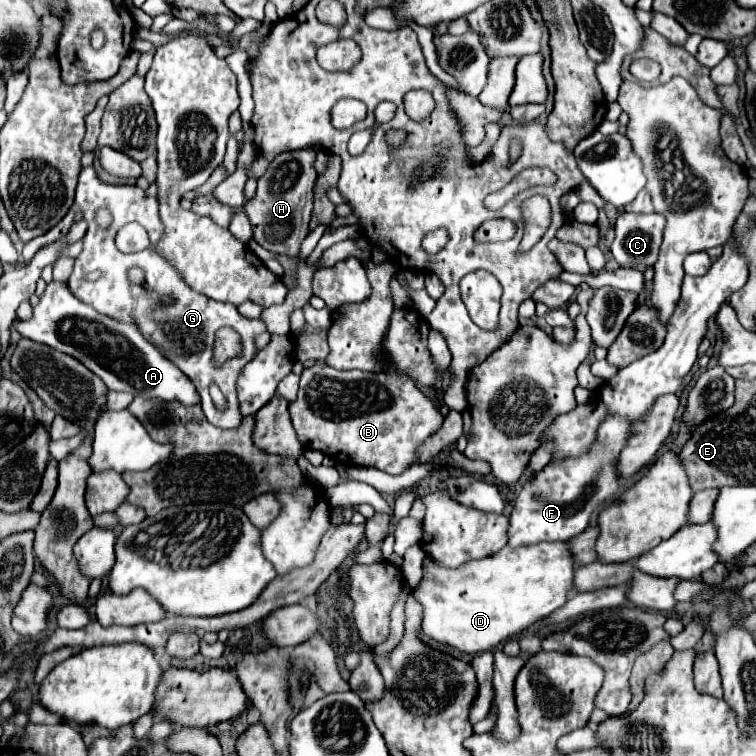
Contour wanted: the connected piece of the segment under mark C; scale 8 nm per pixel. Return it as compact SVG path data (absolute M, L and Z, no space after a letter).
M621 212L615 220L615 240L611 252L621 266L645 270L659 256L665 220L657 214L627 214Z

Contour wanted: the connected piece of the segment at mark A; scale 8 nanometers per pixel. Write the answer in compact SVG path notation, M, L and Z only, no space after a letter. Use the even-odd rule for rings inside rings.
M49 282L39 304L33 308L33 318L19 322L17 330L29 340L75 356L93 374L97 374L109 390L131 392L133 396L159 398L165 402L177 400L185 406L199 404L199 394L193 382L149 340L145 340L141 332L133 328L133 324L115 322L109 316L95 312L91 306L75 300L75 296L67 292L67 284Z

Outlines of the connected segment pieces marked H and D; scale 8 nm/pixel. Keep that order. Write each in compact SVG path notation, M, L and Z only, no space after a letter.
M291 150L279 154L259 178L255 196L243 206L243 212L249 212L249 222L253 226L253 238L265 250L297 256L301 242L307 238L309 220L311 220L311 204L313 204L313 184L317 172L313 168L315 150Z
M539 542L523 548L505 546L501 552L467 562L455 570L445 568L431 556L423 560L425 574L421 582L413 588L411 596L423 606L421 634L433 638L439 644L447 644L465 654L479 654L497 648L501 642L521 634L537 620L549 616L553 610L561 608L567 600L567 592L573 590L573 558L565 542Z

